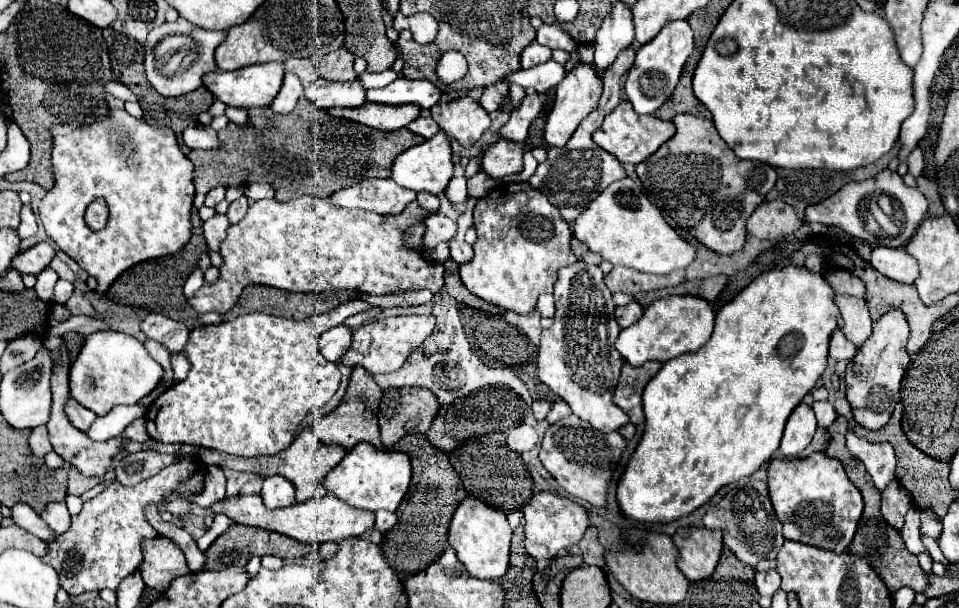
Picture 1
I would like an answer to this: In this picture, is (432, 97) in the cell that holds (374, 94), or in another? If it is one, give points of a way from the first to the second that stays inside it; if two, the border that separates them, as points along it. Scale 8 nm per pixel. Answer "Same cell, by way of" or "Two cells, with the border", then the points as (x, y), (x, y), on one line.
Same cell, by way of (404, 96)

